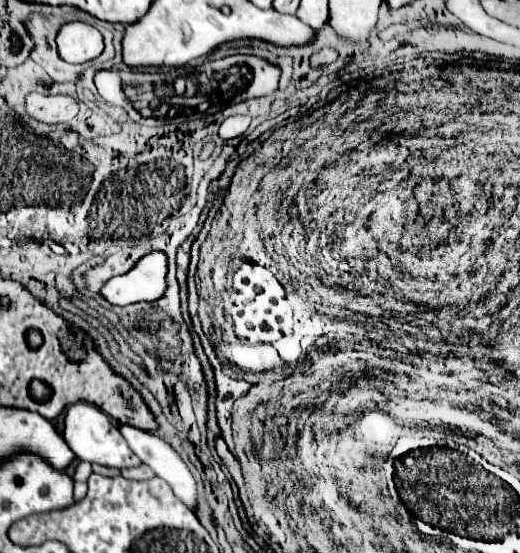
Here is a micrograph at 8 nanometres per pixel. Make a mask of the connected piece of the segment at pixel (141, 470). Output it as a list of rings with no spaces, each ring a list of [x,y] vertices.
[[[138,466],[138,468],[132,468],[132,470],[122,470],[122,476],[128,478],[128,480],[150,480],[154,478],[152,470],[148,466]]]

